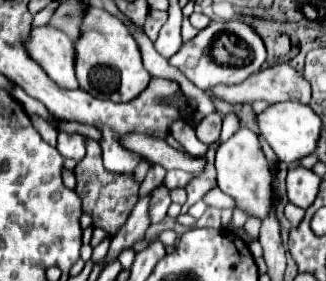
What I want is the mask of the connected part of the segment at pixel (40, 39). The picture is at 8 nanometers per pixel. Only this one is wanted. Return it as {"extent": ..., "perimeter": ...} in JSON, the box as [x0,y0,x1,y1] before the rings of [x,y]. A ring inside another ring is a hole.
{"extent":[23,26,79,90],"perimeter":[[[33,26],[23,48],[29,58],[33,58],[55,84],[73,90],[79,88],[75,78],[75,52],[73,40],[53,26]]]}

